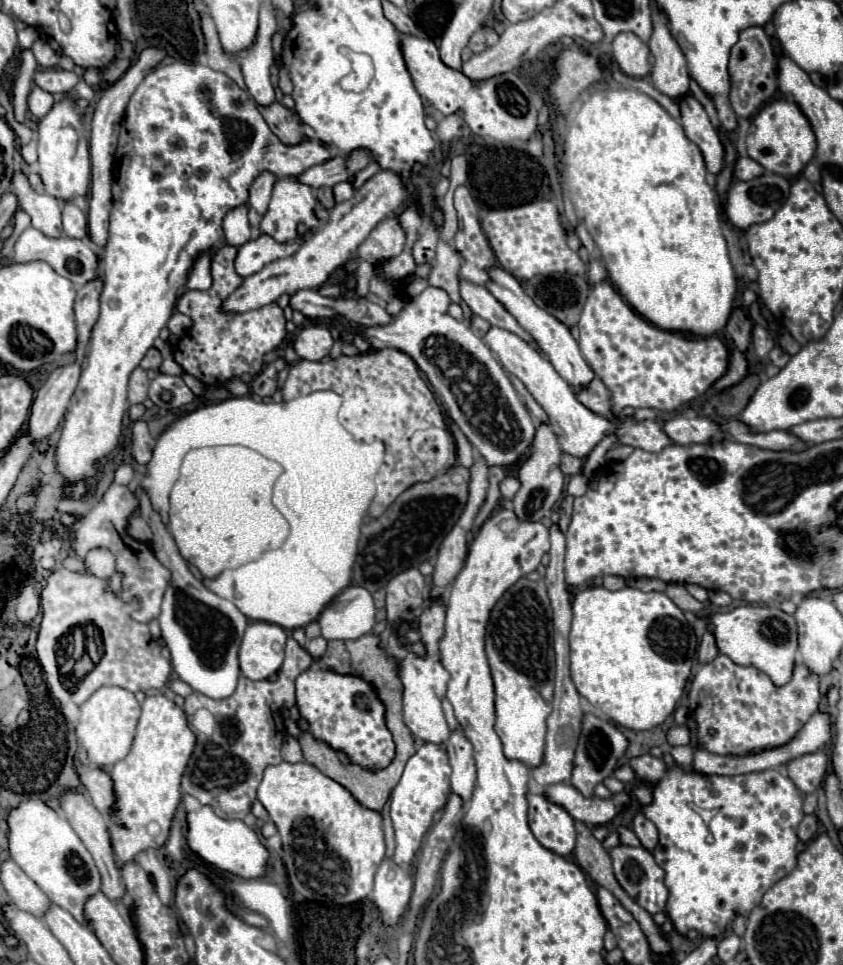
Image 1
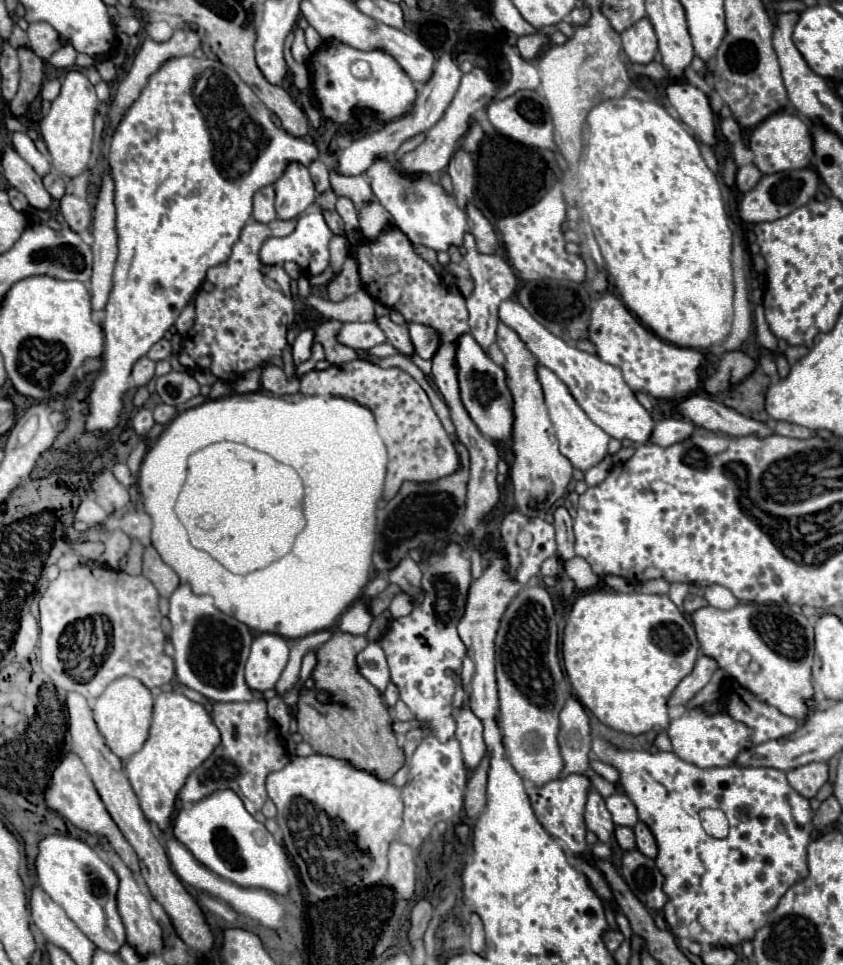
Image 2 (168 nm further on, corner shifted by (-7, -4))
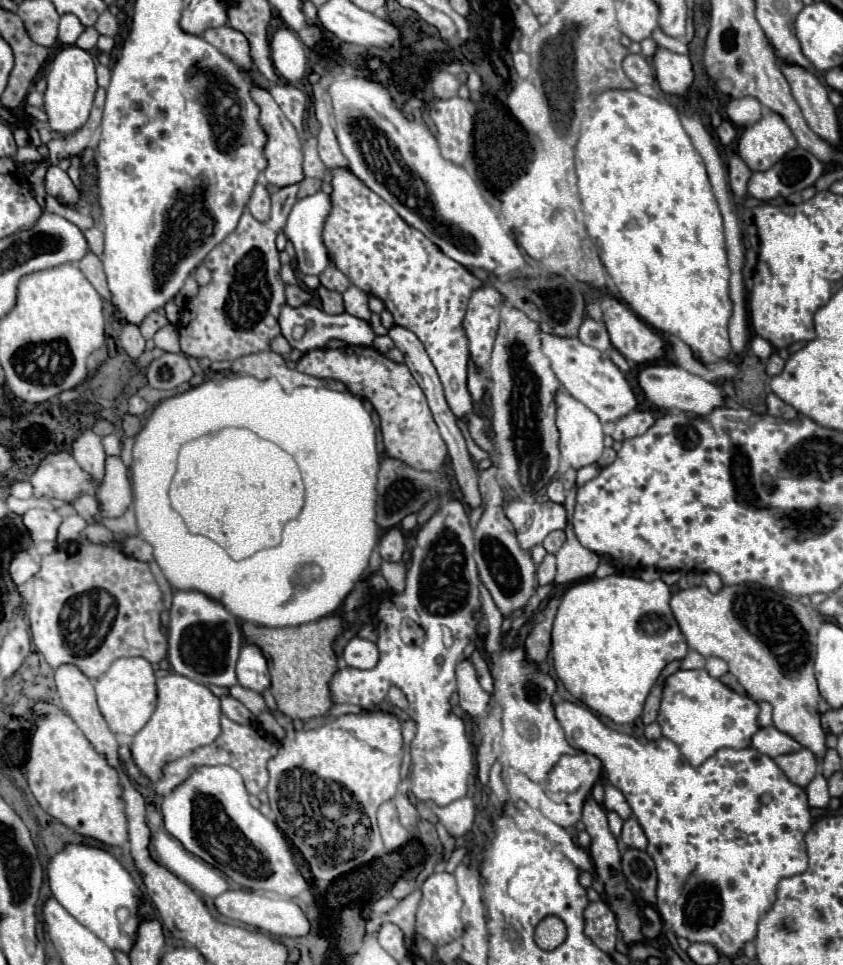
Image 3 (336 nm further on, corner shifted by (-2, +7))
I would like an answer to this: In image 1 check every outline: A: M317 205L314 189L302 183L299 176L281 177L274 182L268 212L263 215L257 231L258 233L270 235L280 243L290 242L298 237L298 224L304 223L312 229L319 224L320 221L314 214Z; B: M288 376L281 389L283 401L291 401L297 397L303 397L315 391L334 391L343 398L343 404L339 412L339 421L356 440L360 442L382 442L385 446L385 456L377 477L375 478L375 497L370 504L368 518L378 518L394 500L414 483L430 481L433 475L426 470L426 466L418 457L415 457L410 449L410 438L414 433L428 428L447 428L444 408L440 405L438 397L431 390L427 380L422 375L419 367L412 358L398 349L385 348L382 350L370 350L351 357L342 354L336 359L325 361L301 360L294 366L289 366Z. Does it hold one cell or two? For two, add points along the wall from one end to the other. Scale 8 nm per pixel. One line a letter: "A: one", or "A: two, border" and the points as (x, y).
A: one
B: one

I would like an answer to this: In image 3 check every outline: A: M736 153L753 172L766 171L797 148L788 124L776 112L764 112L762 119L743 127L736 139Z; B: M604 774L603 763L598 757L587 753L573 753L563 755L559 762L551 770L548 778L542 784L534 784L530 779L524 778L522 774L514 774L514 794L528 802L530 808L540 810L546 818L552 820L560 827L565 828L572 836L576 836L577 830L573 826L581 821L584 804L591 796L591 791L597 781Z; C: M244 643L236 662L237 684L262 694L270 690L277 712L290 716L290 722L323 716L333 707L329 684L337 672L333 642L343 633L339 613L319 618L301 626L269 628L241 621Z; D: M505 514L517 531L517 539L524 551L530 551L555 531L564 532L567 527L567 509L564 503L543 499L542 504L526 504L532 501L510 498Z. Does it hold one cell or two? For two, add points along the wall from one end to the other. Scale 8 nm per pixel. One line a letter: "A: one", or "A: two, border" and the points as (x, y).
A: one
B: one
C: two, border (244, 643), (253, 643), (261, 652), (269, 673), (269, 688)
D: one

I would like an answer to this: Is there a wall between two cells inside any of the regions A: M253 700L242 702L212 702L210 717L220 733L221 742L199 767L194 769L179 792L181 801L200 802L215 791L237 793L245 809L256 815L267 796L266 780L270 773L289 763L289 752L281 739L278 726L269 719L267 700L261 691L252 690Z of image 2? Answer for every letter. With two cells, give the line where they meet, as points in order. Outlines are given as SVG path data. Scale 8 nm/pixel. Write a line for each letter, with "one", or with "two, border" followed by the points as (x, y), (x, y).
A: one

